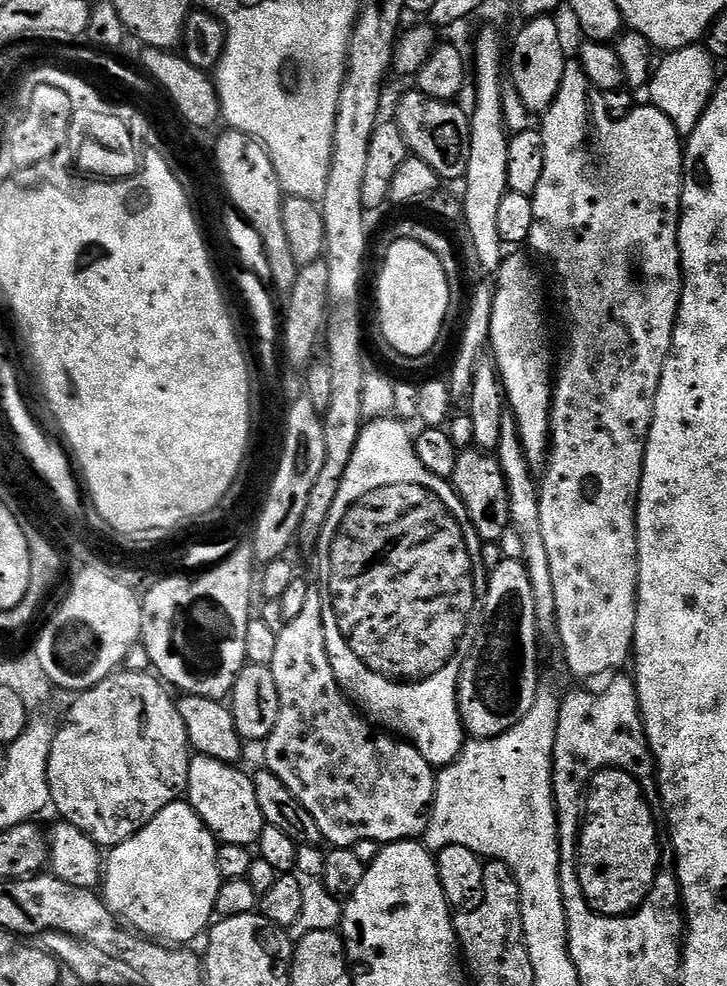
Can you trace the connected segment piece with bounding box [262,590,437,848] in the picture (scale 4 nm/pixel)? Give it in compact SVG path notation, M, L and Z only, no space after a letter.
M310 590L306 594L306 602L303 609L298 614L298 618L287 621L284 629L276 634L276 645L270 657L270 667L274 674L274 686L278 686L278 722L274 722L274 730L269 734L268 739L263 741L264 760L267 771L273 772L278 778L282 778L282 783L306 810L310 810L310 818L318 822L318 830L325 841L329 840L332 848L354 848L358 842L370 839L378 842L381 846L393 844L399 840L410 840L423 837L428 828L428 815L432 807L432 800L436 796L436 777L431 764L422 758L422 754L415 746L409 744L403 738L397 738L384 730L377 730L357 709L353 701L349 700L340 689L338 678L334 674L334 666L330 666L330 654L326 654L326 630L322 626L322 602L320 593L316 590Z

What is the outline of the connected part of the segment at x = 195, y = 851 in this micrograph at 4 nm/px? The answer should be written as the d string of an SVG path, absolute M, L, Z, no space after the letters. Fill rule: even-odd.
M177 802L166 806L161 810L155 818L146 826L142 826L142 830L138 830L130 838L126 838L126 842L119 844L117 848L111 849L107 853L104 861L104 874L102 877L102 899L104 905L112 911L133 933L139 934L147 939L163 942L169 946L188 946L191 940L196 940L205 935L209 931L210 925L216 916L216 899L218 898L218 890L222 883L222 877L218 870L218 858L216 850L218 841L207 826L202 822L202 818L198 815L192 805L187 802Z

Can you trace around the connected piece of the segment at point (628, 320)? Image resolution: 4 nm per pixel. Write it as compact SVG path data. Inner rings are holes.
M568 62L568 63L565 63L565 65L564 65L564 73L563 73L563 74L562 74L562 86L561 86L561 87L560 87L560 89L559 89L559 90L558 90L558 94L557 94L557 95L556 95L556 97L555 97L555 98L554 98L554 102L553 102L553 103L552 103L552 105L551 105L551 106L549 106L549 108L548 108L548 111L547 111L547 112L545 112L545 113L543 113L543 116L542 116L542 120L544 120L544 125L542 125L542 127L541 127L541 128L540 128L540 129L539 129L539 131L540 131L540 133L541 133L541 134L542 134L542 142L543 142L543 143L544 143L544 149L545 149L545 150L546 150L546 166L542 166L542 182L538 182L538 190L537 190L537 191L536 191L536 193L535 193L535 194L534 194L534 195L533 195L533 196L532 196L532 205L533 205L533 206L534 206L534 226L530 226L530 234L529 234L529 235L528 235L528 238L527 238L527 241L526 241L526 244L527 244L527 247L529 247L529 246L530 246L530 247L532 247L532 248L533 248L533 250L534 250L534 251L536 251L536 252L537 252L537 254L538 254L538 255L540 255L540 256L541 256L541 258L542 258L542 259L544 259L544 260L549 260L549 262L550 262L550 263L552 263L552 264L556 264L556 276L557 276L557 278L558 278L558 279L560 279L560 296L561 296L561 298L562 298L562 299L564 299L564 316L565 316L565 318L566 318L566 319L568 319L568 324L569 324L569 326L570 326L570 327L572 327L572 329L570 329L570 330L569 330L569 332L568 332L568 353L566 353L566 354L565 354L565 356L564 356L564 365L562 365L562 366L561 366L561 368L560 368L560 365L559 365L559 368L558 368L558 375L557 375L557 376L556 376L556 377L555 377L555 380L554 380L554 387L553 387L553 390L552 390L552 408L551 408L551 423L550 423L550 455L549 455L549 457L548 457L548 459L547 459L547 461L546 461L546 467L545 467L545 468L544 468L544 469L543 469L543 472L542 472L542 475L544 475L544 480L543 480L543 476L542 476L542 479L541 479L541 480L540 480L540 481L539 481L539 484L538 484L538 487L539 487L539 490L540 490L540 517L541 517L541 518L542 518L542 542L546 542L546 558L550 558L550 575L552 575L552 576L553 576L553 577L554 577L554 606L555 606L555 607L556 607L556 619L555 619L555 627L554 627L554 632L555 632L555 634L556 634L556 633L557 633L557 634L558 634L558 635L560 635L560 644L561 644L561 646L562 646L562 647L564 647L564 660L565 660L565 662L566 662L566 663L568 663L568 668L569 668L569 670L570 670L570 671L572 671L572 672L573 672L573 674L574 674L574 675L576 675L576 676L577 676L577 678L578 678L578 679L580 679L580 680L592 680L592 679L594 679L594 678L595 678L595 676L604 676L604 675L605 675L605 676L604 676L604 677L607 677L607 676L608 676L608 675L609 675L609 674L612 674L612 673L615 673L615 672L616 672L616 671L617 671L617 670L620 670L620 669L616 669L616 670L615 670L615 668L620 668L620 667L622 667L622 666L623 666L623 664L624 664L624 663L626 663L626 662L627 662L627 660L628 660L628 663L629 663L629 660L630 660L630 657L631 657L631 656L632 656L632 655L633 655L633 652L634 652L634 645L635 645L635 643L636 643L636 583L637 583L637 582L638 582L638 542L637 542L637 541L636 541L636 500L637 500L637 499L638 499L638 497L639 497L639 496L640 496L640 483L641 483L641 482L642 482L642 474L643 474L643 473L644 473L644 451L645 451L645 450L646 450L646 446L647 446L647 445L648 445L648 431L649 431L649 430L650 430L650 426L651 426L651 425L652 425L652 415L653 415L653 414L654 414L654 406L655 406L655 405L656 405L656 395L657 395L657 394L658 394L658 386L659 386L659 385L660 385L660 383L661 383L661 382L662 382L662 370L663 370L663 369L664 369L664 362L665 362L665 360L667 360L667 359L668 359L668 357L669 357L669 356L671 356L671 355L672 355L672 335L673 335L673 334L674 334L674 326L675 326L675 325L676 325L676 315L677 315L677 314L678 314L678 310L679 310L679 309L680 309L680 295L681 295L681 294L682 294L682 290L683 290L683 289L684 289L684 269L683 269L683 268L681 268L681 267L680 267L680 199L681 199L681 198L682 198L682 190L683 190L683 189L684 189L684 149L685 149L685 145L684 145L684 144L683 144L683 143L682 143L682 137L681 137L681 136L680 136L680 135L679 135L679 134L678 134L678 130L677 130L677 129L676 129L676 127L675 127L675 126L674 126L674 122L670 122L670 118L666 118L666 114L662 114L662 110L658 110L658 109L657 109L657 108L654 108L654 107L651 107L651 106L645 106L645 108L640 108L640 106L636 106L636 107L633 107L633 110L632 110L632 112L631 112L631 114L630 114L630 115L629 115L629 116L621 116L621 117L619 117L619 118L617 118L617 117L614 117L614 116L611 116L611 115L610 115L610 114L609 114L609 112L608 112L608 111L607 111L607 110L606 110L606 106L605 106L605 105L604 105L604 93L603 93L603 92L599 92L599 91L598 91L598 89L597 89L597 88L596 88L596 87L595 87L595 86L594 86L594 85L593 85L593 84L592 84L592 83L591 83L591 82L590 82L590 78L586 78L586 74L585 74L585 73L584 73L584 67L582 67L582 65L581 65L581 64L580 64L580 63L579 63L579 62Z

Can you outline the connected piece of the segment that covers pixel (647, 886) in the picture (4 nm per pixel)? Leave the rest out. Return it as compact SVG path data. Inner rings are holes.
M620 768L600 769L587 785L588 809L584 812L584 829L578 832L578 867L584 896L600 916L635 912L657 887L660 836L647 799L636 779Z

